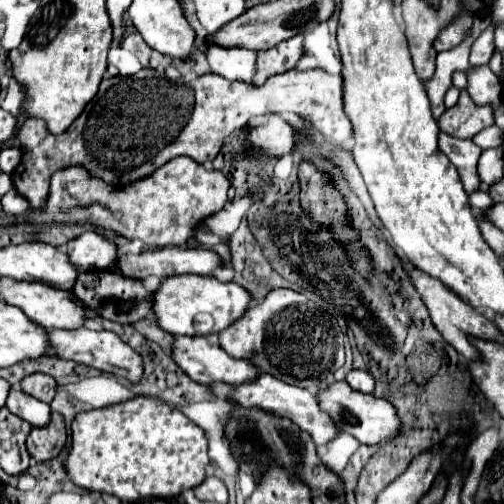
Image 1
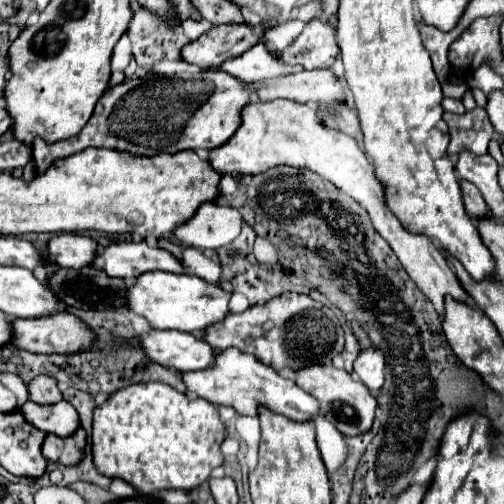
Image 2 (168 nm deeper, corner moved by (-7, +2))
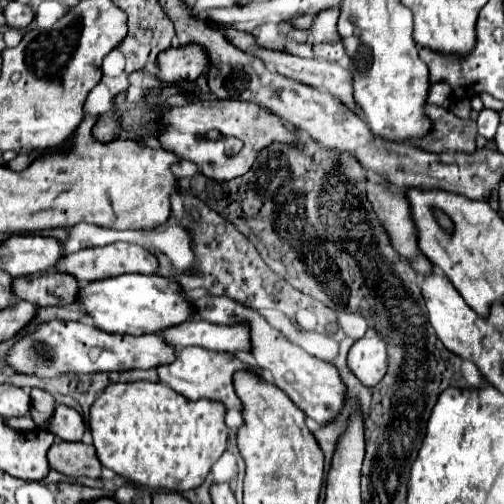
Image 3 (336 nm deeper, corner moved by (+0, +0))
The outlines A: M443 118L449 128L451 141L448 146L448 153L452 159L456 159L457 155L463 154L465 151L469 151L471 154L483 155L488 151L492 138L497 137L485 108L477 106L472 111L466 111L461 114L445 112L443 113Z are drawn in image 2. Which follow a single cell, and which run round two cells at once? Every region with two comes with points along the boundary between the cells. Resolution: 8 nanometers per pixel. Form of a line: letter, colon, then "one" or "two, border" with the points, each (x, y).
A: one

